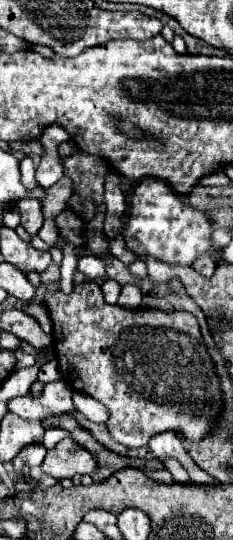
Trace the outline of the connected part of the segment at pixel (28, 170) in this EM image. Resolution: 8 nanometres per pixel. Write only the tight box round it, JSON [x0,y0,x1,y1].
[19,158,37,190]

